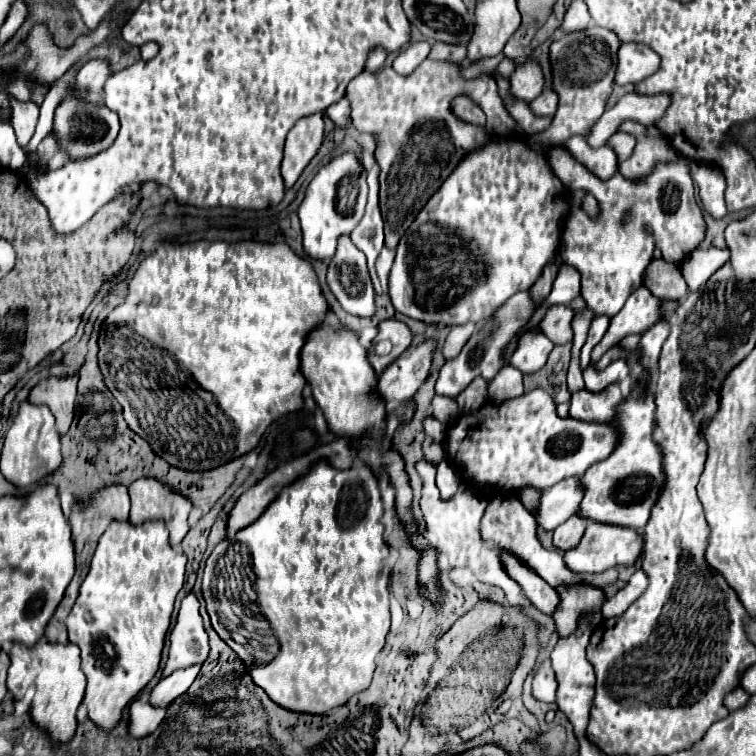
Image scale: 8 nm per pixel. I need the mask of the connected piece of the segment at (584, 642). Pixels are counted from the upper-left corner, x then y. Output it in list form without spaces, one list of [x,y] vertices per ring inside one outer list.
[[[587,613],[581,615],[579,621],[579,629],[577,633],[573,633],[573,637],[559,637],[553,653],[551,653],[551,663],[553,663],[553,671],[557,675],[559,681],[559,689],[557,689],[557,705],[559,709],[567,715],[567,719],[571,721],[575,735],[579,741],[587,739],[585,737],[585,729],[587,729],[587,719],[589,719],[589,709],[591,709],[591,701],[595,695],[595,673],[593,667],[589,665],[587,657],[585,657],[585,649],[589,645],[589,637],[591,637],[591,625],[587,619]]]

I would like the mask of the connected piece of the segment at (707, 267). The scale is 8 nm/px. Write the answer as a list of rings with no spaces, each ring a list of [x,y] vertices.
[[[697,249],[681,263],[689,291],[697,291],[729,259],[729,249]]]

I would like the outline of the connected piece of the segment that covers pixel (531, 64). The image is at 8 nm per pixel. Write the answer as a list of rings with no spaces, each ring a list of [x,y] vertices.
[[[527,59],[525,65],[517,67],[509,77],[509,93],[521,97],[525,103],[531,103],[535,97],[539,97],[543,87],[545,79],[541,75],[541,67],[531,59]]]

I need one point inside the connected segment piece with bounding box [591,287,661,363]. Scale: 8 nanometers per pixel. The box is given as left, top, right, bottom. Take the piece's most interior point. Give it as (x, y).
(642, 310)

